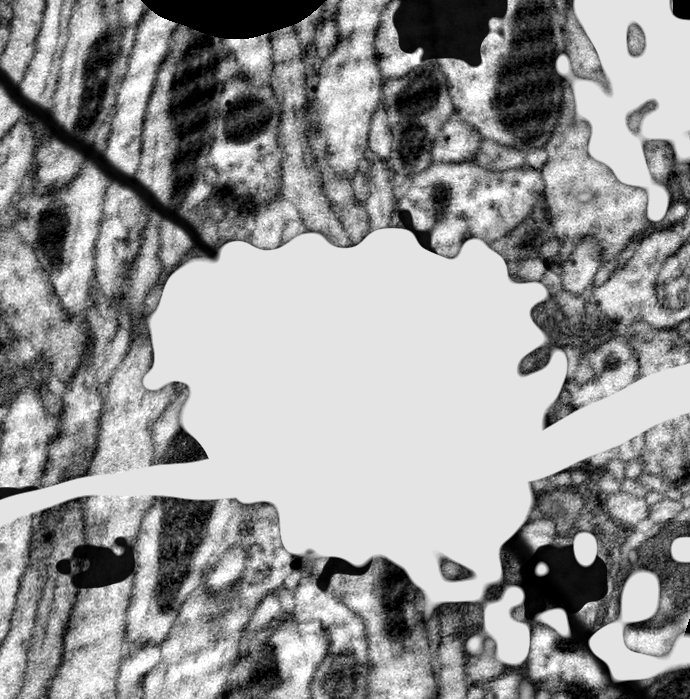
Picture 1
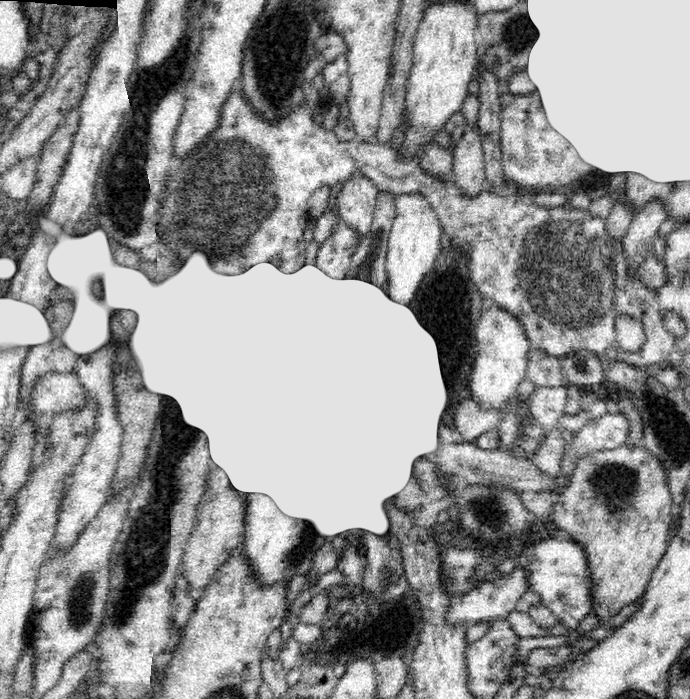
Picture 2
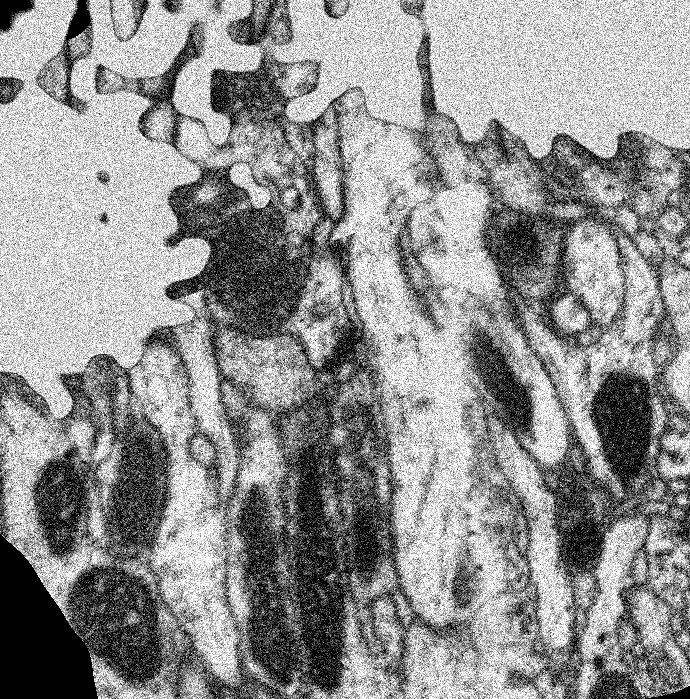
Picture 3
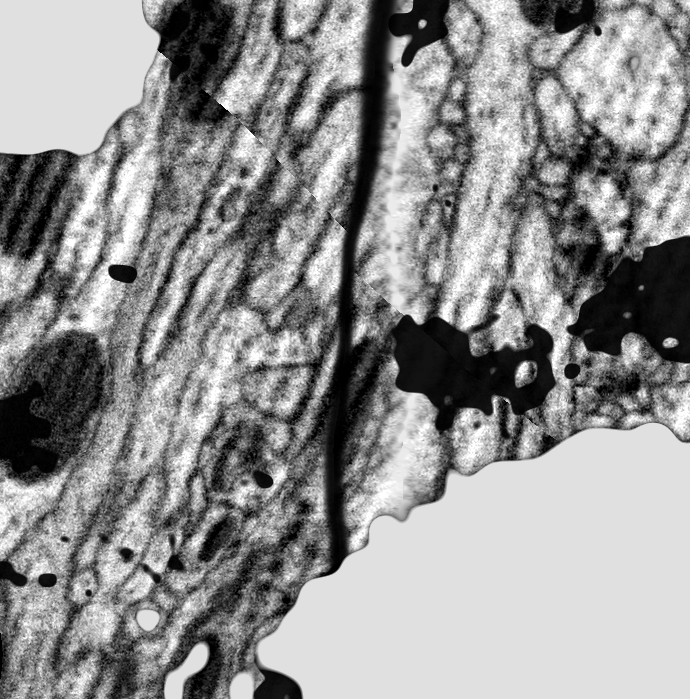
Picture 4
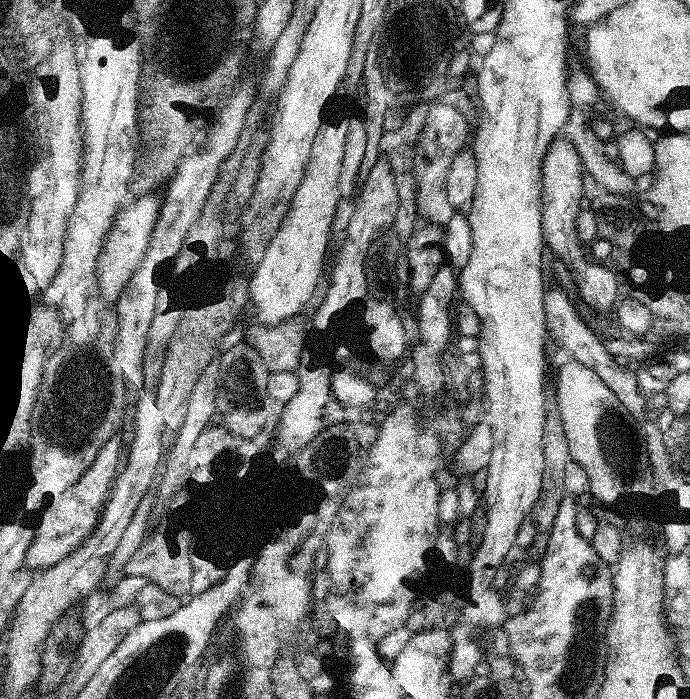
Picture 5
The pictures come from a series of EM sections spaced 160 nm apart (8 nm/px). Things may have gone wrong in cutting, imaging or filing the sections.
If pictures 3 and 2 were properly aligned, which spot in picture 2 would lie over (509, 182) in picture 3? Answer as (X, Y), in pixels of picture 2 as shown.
(466, 257)

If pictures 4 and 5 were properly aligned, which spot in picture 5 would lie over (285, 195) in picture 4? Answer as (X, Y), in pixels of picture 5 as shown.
(270, 152)

